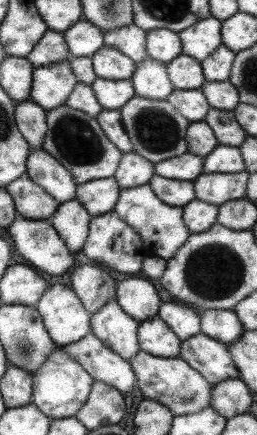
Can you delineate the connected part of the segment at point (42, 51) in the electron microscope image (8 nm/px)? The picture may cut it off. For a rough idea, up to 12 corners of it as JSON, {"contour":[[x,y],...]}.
{"contour":[[48,30],[26,55],[33,66],[71,57],[62,33]]}

